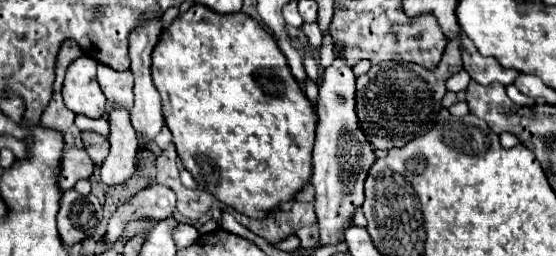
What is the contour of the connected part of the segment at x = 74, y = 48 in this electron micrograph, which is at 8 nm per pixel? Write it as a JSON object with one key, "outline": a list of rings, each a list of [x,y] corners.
{"outline":[[[66,39],[60,47],[60,53],[58,53],[58,61],[56,61],[56,81],[54,81],[54,91],[60,91],[62,89],[62,81],[64,81],[64,73],[68,69],[68,65],[80,57],[84,51],[80,49],[80,45],[72,39]]]}

